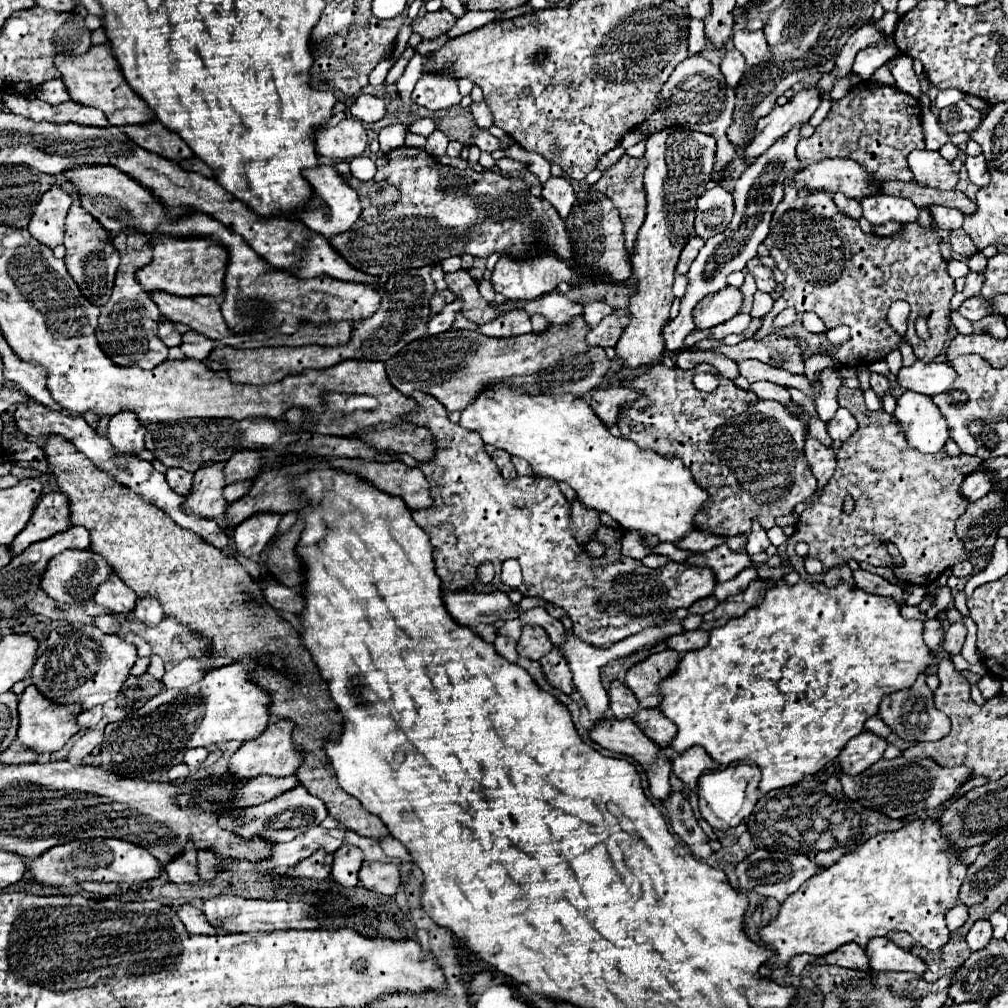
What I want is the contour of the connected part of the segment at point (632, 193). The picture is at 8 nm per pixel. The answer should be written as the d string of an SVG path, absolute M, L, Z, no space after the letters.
M623 155L621 161L605 171L591 189L605 193L613 205L619 209L623 225L625 225L625 247L631 253L635 245L637 231L643 225L645 219L645 187L643 187L643 171L647 167L647 161L633 159Z

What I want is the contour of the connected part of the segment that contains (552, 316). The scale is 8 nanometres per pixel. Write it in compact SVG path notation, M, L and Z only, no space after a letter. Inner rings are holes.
M557 291L547 293L545 297L539 297L535 301L527 301L525 309L527 313L541 313L543 317L547 317L549 323L567 323L571 317L583 313L581 305L569 301Z

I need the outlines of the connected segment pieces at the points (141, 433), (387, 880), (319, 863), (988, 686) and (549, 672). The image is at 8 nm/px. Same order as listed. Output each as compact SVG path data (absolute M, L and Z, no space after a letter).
M125 411L111 417L107 439L111 441L117 453L137 455L145 447L143 437L145 437L145 427L137 421L137 417L133 417L133 413Z
M369 863L361 867L359 881L365 889L391 897L401 885L401 871L391 863Z
M317 851L313 853L309 859L301 861L297 867L289 869L287 875L289 877L307 877L307 879L317 879L323 881L331 875L331 865L333 865L333 855L327 851Z
M985 675L985 677L977 683L977 687L979 687L979 691L983 693L985 699L991 699L991 697L995 697L995 695L1001 693L1001 683L999 683L995 677L991 677L991 675Z
M553 647L541 661L541 669L545 673L545 679L551 687L555 689L561 689L563 693L571 695L575 691L575 685L573 685L573 673L569 669L569 663L565 661L561 649Z

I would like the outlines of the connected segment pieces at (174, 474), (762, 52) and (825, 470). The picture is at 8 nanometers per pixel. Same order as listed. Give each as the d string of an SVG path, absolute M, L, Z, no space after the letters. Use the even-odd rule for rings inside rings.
M167 469L165 477L167 477L169 487L179 495L185 495L189 493L189 489L193 489L193 475L183 469Z
M739 29L733 35L733 43L735 49L739 49L747 59L747 65L761 65L769 59L769 45L765 41L763 31Z
M807 435L805 439L805 457L811 465L813 475L817 477L818 489L824 489L835 473L837 467L837 459L835 459L835 451L827 445L823 445L821 441L813 439L811 435Z

